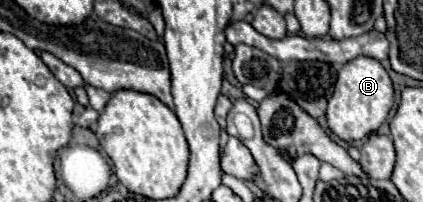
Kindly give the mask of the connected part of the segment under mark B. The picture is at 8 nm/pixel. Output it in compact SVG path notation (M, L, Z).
M355 57L353 61L345 63L337 75L335 91L327 105L327 125L339 139L347 143L359 141L381 127L389 115L389 109L393 107L393 97L395 93L391 79L381 63L371 57Z

